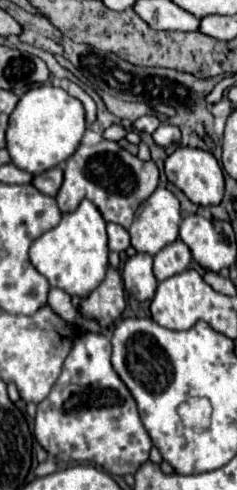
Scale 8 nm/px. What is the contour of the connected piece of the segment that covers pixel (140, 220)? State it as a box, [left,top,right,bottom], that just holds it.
[128,186,180,256]

